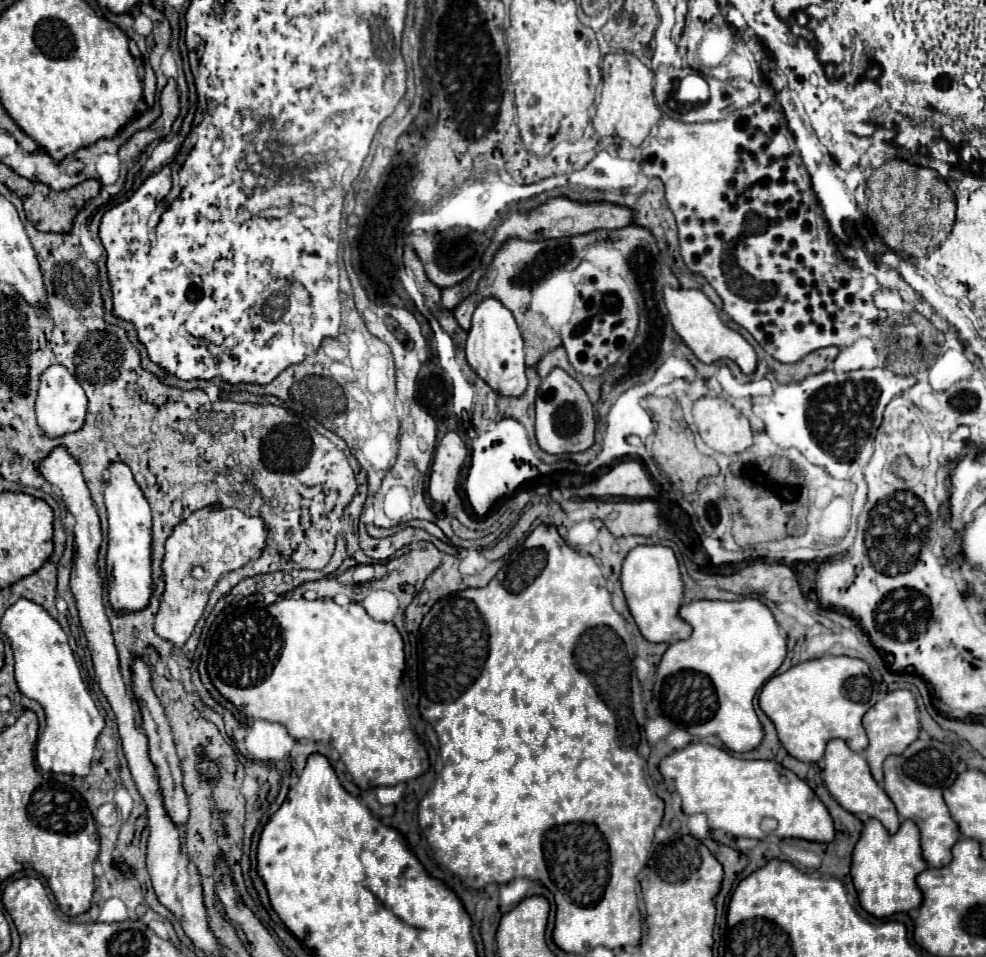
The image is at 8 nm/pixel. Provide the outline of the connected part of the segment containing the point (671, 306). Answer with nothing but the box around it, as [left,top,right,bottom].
[665,287,757,375]

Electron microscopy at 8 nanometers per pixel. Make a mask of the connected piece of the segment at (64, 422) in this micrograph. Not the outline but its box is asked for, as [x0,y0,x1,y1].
[37,365,87,437]

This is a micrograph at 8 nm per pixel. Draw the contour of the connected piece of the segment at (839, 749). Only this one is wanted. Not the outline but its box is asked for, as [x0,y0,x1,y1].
[823,739,901,833]

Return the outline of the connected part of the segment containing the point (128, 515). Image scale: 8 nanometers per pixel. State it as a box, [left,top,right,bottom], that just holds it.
[105,463,153,613]

